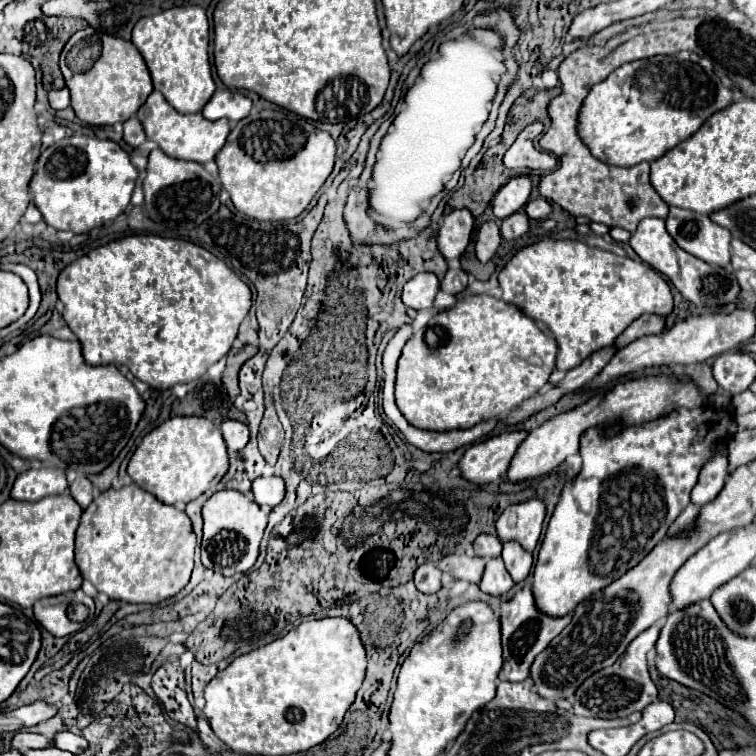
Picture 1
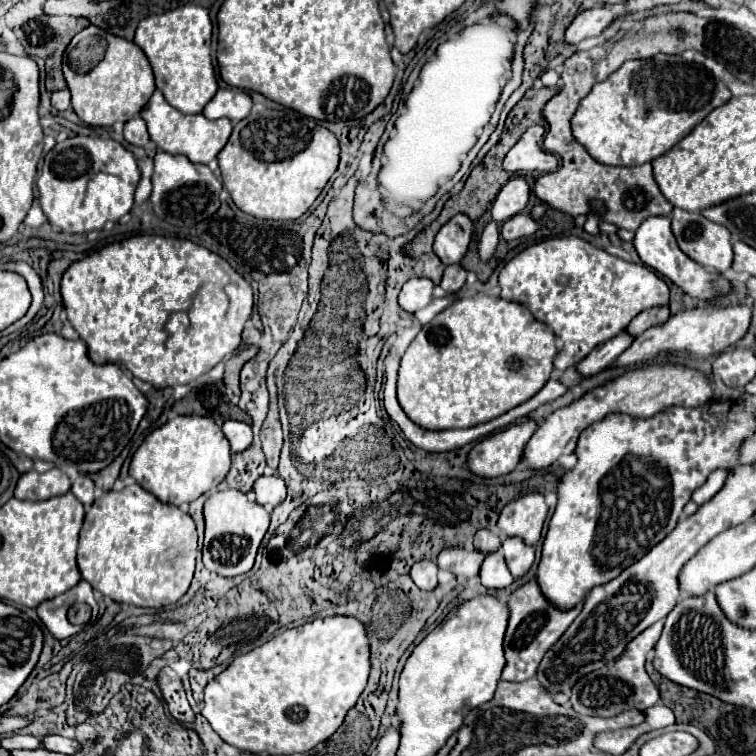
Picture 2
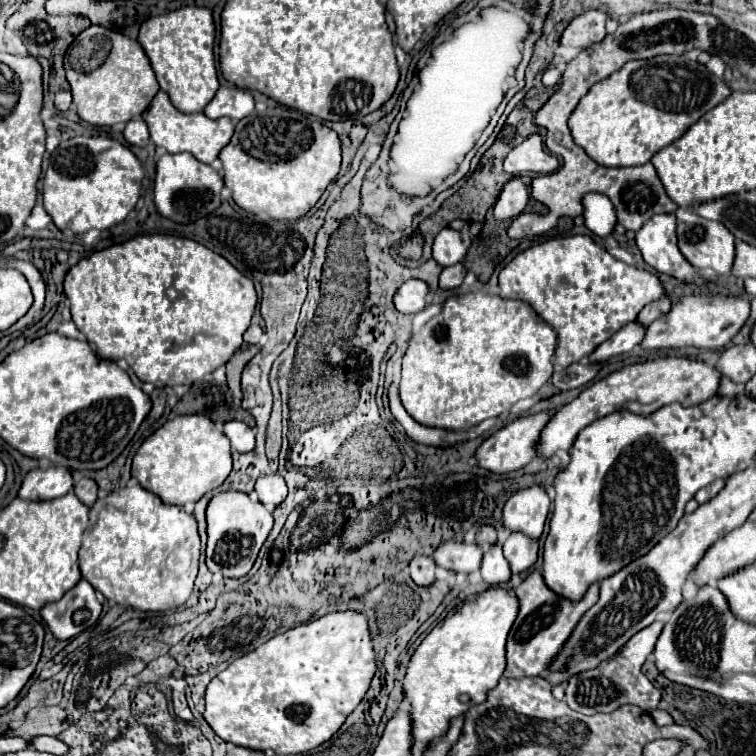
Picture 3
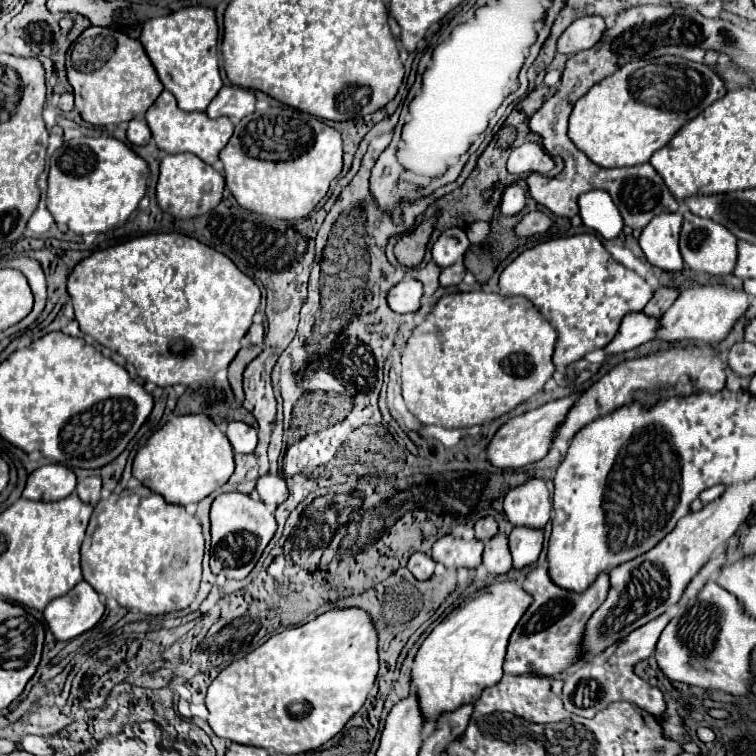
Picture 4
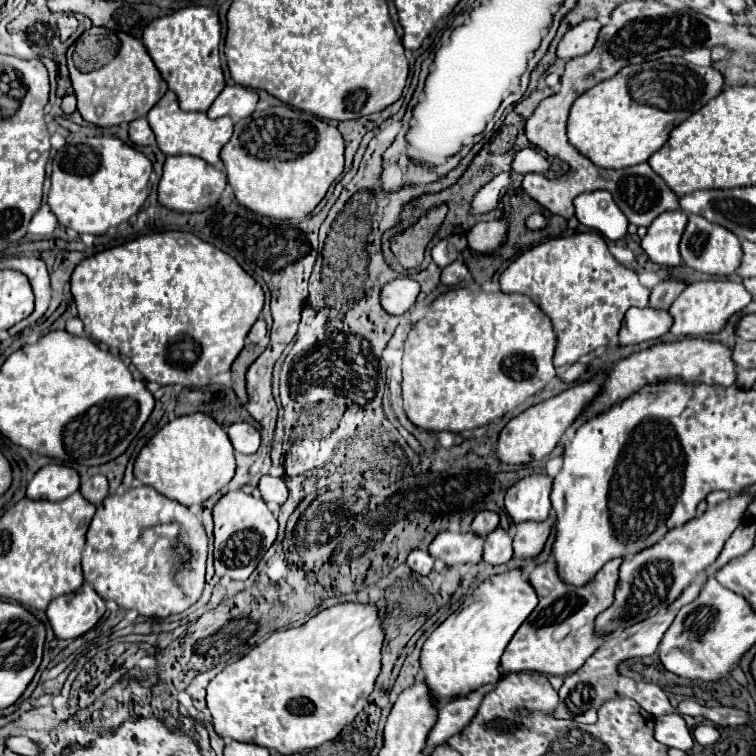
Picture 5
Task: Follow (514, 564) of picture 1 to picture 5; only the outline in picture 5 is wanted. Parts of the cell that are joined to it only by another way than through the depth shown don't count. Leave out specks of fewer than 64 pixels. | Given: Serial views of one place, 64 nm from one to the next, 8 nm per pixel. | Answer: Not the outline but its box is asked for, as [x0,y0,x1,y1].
[514,514,554,558]

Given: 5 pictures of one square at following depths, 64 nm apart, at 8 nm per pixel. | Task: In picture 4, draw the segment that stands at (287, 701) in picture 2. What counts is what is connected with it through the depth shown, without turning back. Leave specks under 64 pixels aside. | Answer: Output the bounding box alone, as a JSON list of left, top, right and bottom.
[206,608,378,754]

